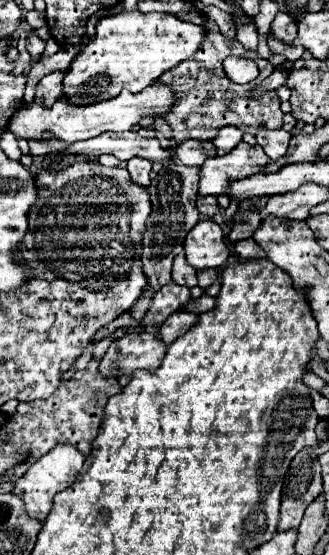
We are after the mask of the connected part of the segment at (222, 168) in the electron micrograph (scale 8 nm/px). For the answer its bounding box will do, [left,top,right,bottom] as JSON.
[199,142,269,196]

